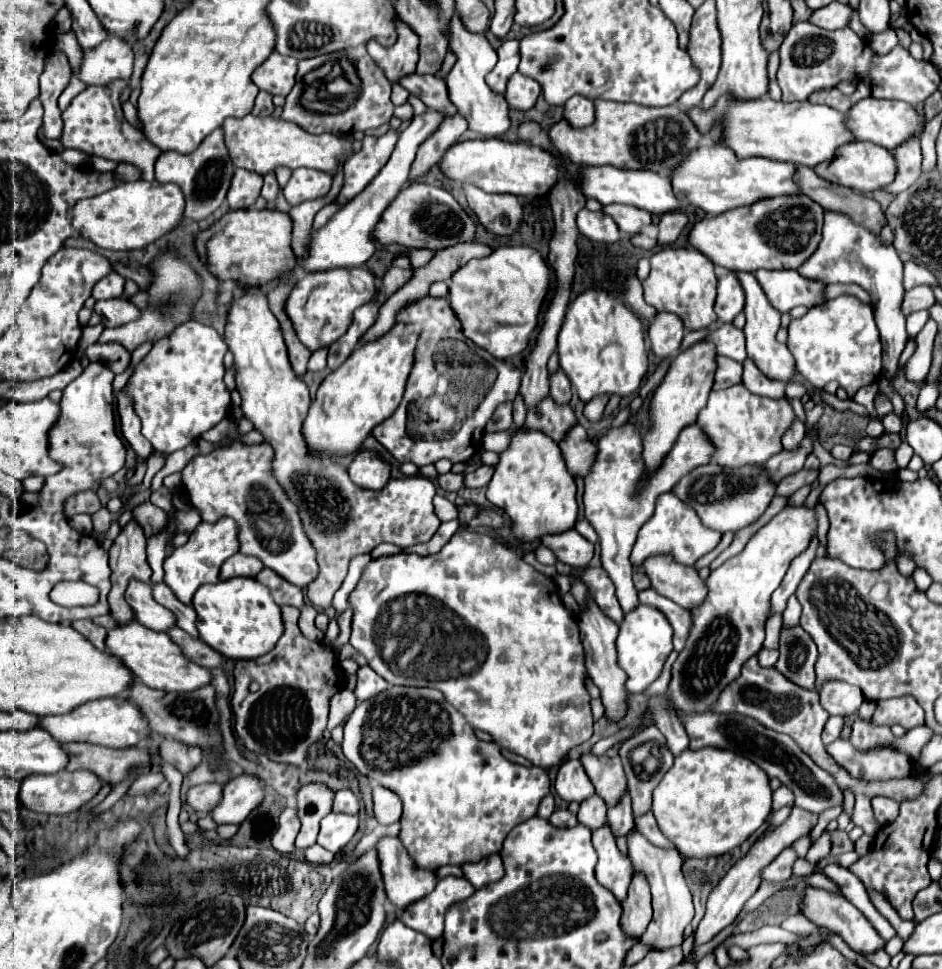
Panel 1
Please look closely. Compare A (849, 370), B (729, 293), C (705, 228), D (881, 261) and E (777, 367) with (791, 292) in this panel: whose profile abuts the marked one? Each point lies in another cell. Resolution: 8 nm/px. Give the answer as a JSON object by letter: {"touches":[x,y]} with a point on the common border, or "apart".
{"A":{"touches":[817,304]},"B":"apart","C":{"touches":[775,270]},"D":{"touches":[810,279]},"E":{"touches":[766,295]}}

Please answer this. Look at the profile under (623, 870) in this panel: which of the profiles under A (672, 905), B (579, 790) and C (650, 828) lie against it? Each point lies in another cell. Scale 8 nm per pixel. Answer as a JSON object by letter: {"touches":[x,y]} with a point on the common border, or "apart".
{"A":{"touches":[630,861]},"B":"apart","C":"apart"}

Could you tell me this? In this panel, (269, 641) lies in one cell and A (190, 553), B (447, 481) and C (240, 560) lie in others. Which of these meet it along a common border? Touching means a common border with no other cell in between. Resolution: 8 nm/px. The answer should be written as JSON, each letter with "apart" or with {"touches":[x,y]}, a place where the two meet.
{"A":{"touches":[200,587]},"B":"apart","C":{"touches":[237,576]}}

